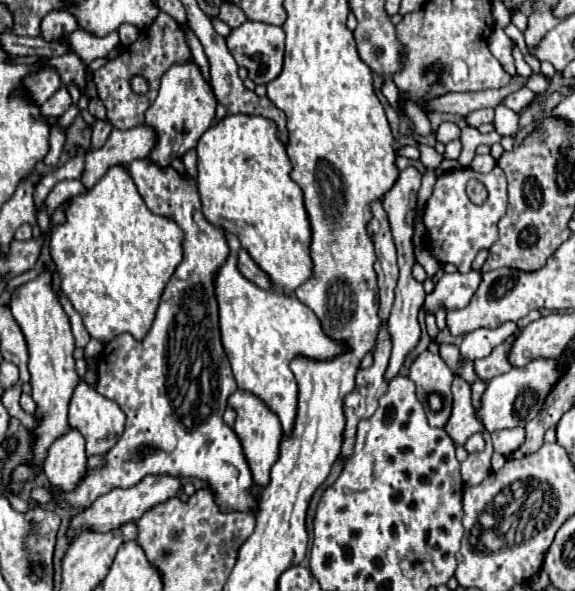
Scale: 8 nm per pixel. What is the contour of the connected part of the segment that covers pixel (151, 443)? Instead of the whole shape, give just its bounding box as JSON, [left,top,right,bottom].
[31,159,255,511]

